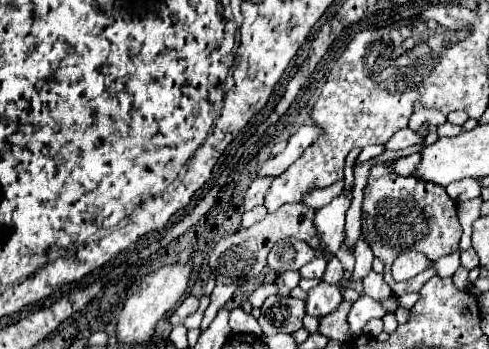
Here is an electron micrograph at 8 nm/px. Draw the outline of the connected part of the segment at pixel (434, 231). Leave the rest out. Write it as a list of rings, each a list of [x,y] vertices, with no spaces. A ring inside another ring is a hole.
[[[381,163],[371,169],[369,183],[363,191],[363,235],[375,257],[385,263],[385,283],[397,297],[401,297],[419,291],[435,275],[435,269],[429,267],[429,271],[423,271],[417,277],[397,283],[391,277],[393,261],[407,251],[421,251],[429,261],[437,261],[443,255],[455,253],[459,249],[461,225],[457,219],[457,203],[443,187],[429,185],[429,181],[417,181],[415,177],[399,177],[389,165],[391,163]]]

